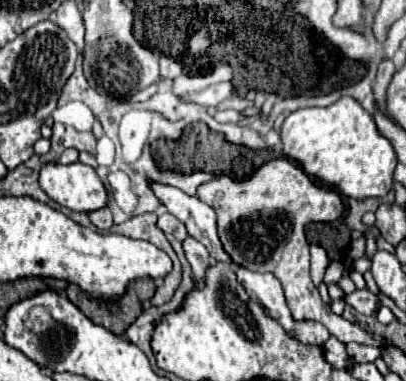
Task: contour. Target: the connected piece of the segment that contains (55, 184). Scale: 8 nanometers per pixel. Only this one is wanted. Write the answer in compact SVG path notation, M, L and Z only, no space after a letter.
M46 164L40 170L40 188L58 204L74 212L92 212L104 208L108 194L94 168L74 164Z

